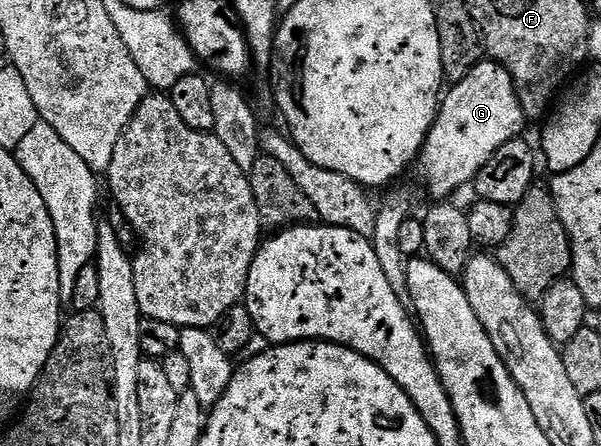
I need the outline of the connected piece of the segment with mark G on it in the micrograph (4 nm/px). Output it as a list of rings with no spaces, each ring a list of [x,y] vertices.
[[[480,61],[465,79],[454,82],[450,88],[442,98],[439,113],[417,158],[417,169],[419,165],[419,173],[425,177],[427,189],[435,199],[450,198],[447,196],[462,185],[470,186],[495,152],[522,134],[519,132],[525,124],[513,79],[496,61]]]

